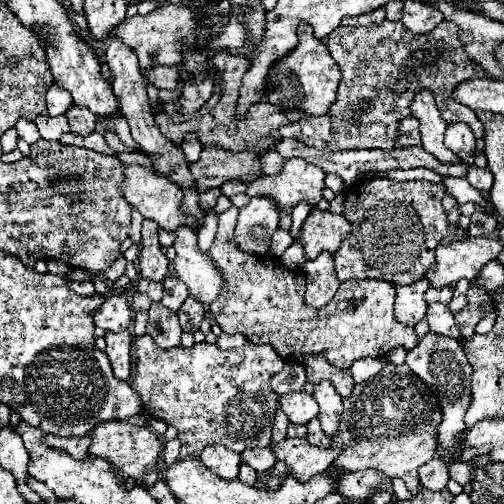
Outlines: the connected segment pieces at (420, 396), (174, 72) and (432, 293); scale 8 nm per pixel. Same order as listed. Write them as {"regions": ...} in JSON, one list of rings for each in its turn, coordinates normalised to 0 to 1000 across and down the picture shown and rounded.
{"regions":[[[[766,722],[734,754],[706,762],[698,786],[683,794],[675,857],[659,869],[659,885],[683,889],[667,925],[706,937],[742,929],[774,948],[798,948],[810,972],[825,972],[829,929],[861,909],[869,893],[869,845],[877,810],[865,782],[806,722]]],[[[310,131],[298,139],[282,139],[310,175],[349,179],[357,167],[357,131]]],[[[881,567],[881,571],[849,571],[845,583],[841,583],[845,599],[857,603],[857,599],[877,599],[877,603],[889,603],[897,595],[897,571],[893,567]]]]}

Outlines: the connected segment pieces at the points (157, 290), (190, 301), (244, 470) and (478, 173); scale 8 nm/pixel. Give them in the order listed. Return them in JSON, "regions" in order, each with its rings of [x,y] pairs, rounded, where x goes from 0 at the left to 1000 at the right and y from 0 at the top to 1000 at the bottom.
{"regions":[[[[278,552],[270,571],[274,579],[286,579],[290,587],[298,587],[306,599],[313,599],[325,583],[325,560],[294,560],[294,552]]],[[[373,587],[361,603],[361,611],[353,615],[353,631],[357,631],[357,647],[365,659],[389,659],[397,651],[397,639],[409,627],[409,611],[405,603],[397,603],[389,591]]],[[[488,917],[476,921],[476,944],[472,952],[480,960],[492,960],[492,964],[504,964],[508,960],[508,933],[500,933],[500,925],[492,925]]],[[[933,329],[925,357],[933,361],[937,373],[952,377],[952,381],[972,381],[976,373],[976,341],[968,333],[948,333],[948,329]]]]}

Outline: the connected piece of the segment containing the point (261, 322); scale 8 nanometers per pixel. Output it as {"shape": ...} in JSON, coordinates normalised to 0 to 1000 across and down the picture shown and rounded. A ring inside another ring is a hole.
{"shape":[[[468,409],[437,425],[433,460],[417,492],[417,508],[448,556],[448,583],[421,599],[417,615],[448,663],[476,659],[500,683],[536,683],[567,718],[595,722],[627,702],[675,730],[694,730],[714,710],[754,710],[786,687],[817,694],[829,683],[821,651],[786,639],[778,623],[786,575],[774,560],[683,560],[643,615],[623,615],[603,599],[607,552],[599,540],[563,532],[548,508],[500,508],[468,488],[468,433]]]}

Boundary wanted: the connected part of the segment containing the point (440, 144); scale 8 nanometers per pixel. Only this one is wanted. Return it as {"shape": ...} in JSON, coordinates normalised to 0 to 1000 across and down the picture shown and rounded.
{"shape":[[[849,179],[829,183],[813,210],[817,210],[817,226],[833,242],[837,294],[845,302],[853,302],[857,310],[865,310],[881,325],[889,325],[889,321],[913,321],[913,313],[905,313],[905,306],[897,306],[897,298],[889,298],[881,290],[885,242],[877,238],[873,218],[865,214],[865,202],[861,202],[857,183],[849,183]]]}

